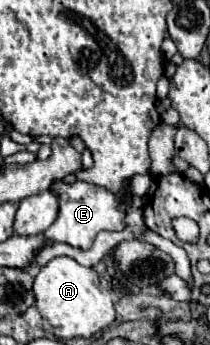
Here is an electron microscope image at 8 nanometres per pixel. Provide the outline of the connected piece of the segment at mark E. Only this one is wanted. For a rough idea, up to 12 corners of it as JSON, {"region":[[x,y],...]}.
{"region":[[57,179],[45,245],[89,249],[99,231],[123,229],[119,197]]}

